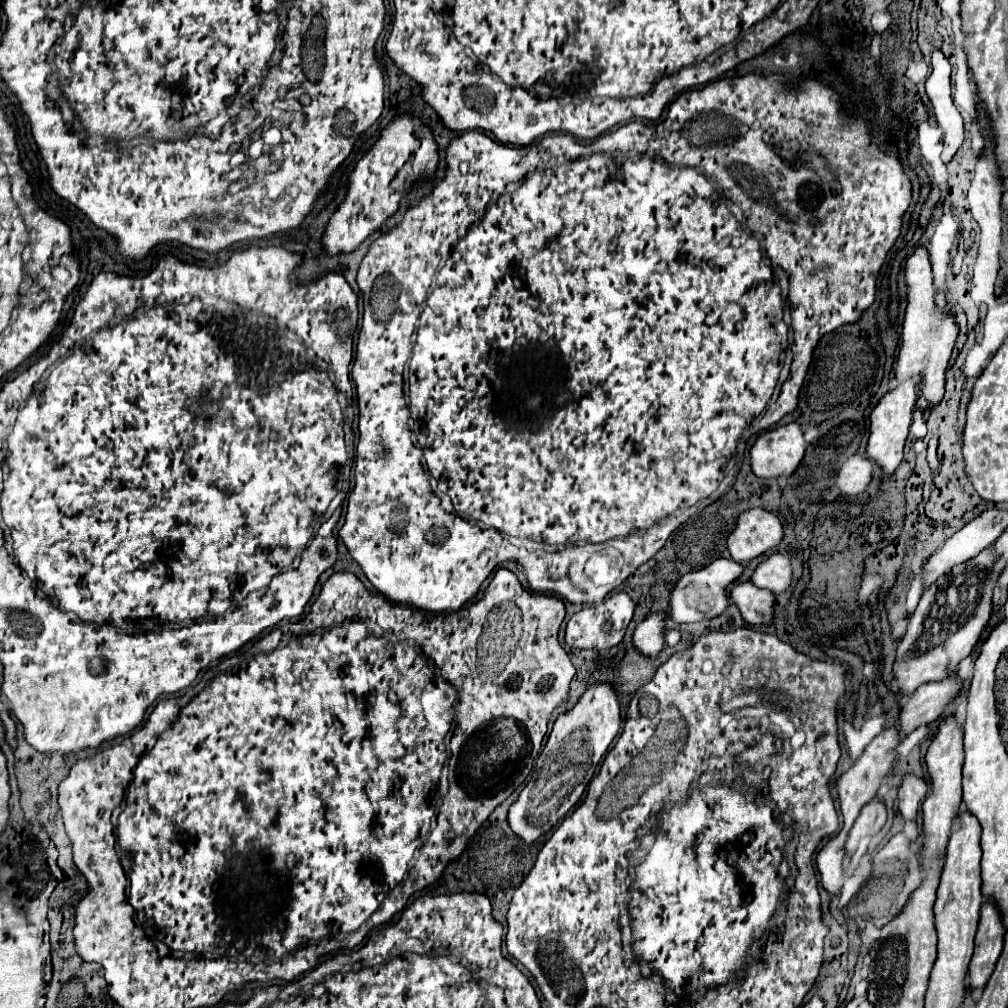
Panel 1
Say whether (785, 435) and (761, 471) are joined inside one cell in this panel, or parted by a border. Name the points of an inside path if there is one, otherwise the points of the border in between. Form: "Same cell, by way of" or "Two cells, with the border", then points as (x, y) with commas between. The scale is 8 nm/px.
Same cell, by way of (781, 449), (764, 462)

